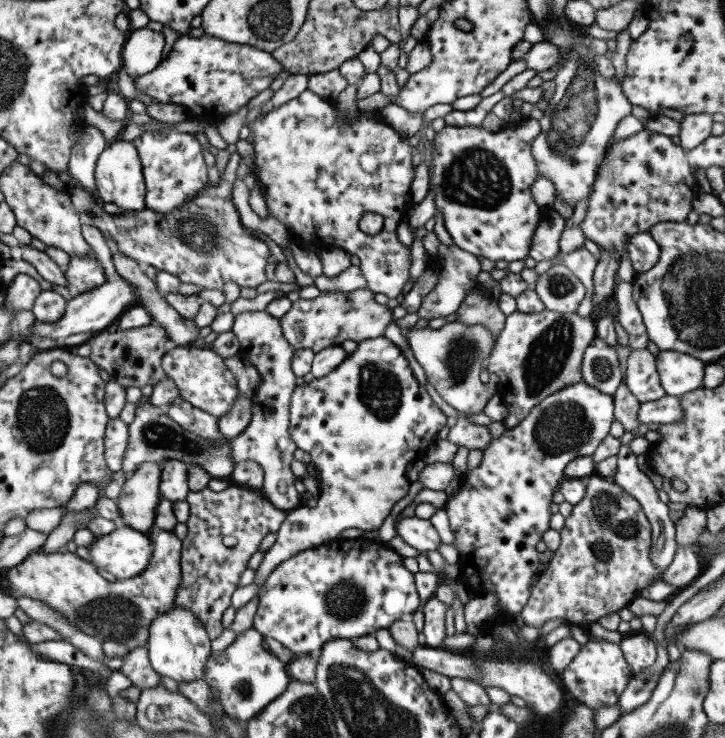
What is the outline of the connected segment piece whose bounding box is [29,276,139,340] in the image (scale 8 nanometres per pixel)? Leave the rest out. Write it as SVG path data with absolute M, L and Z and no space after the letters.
M115 278L111 282L105 282L98 287L79 293L71 300L66 302L63 316L55 324L43 324L34 320L31 326L31 336L49 337L51 339L65 338L70 334L79 334L79 332L101 332L106 329L114 320L117 320L125 310L133 306L139 306L137 302L137 291L133 289L131 283L127 283L122 278Z

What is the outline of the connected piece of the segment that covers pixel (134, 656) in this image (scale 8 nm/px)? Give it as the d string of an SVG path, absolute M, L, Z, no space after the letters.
M146 644L127 652L123 658L123 665L118 671L139 690L162 686L161 677L151 669Z

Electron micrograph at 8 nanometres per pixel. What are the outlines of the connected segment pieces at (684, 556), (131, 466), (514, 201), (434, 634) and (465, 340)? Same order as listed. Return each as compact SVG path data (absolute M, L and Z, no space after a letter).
M676 545L675 555L669 567L662 572L661 580L676 591L689 585L701 572L696 555L695 548Z
M145 399L140 401L135 408L135 418L128 425L127 447L120 469L124 476L129 476L139 464L143 462L163 463L167 460L179 460L186 466L191 464L199 466L210 477L228 479L234 470L230 442L227 437L221 441L209 441L181 429L167 416L165 409L149 404Z
M526 118L517 126L504 126L498 131L488 131L479 126L447 126L435 132L430 143L431 168L429 190L433 191L435 212L441 214L443 225L452 243L477 256L489 260L523 260L528 256L531 236L544 211L531 196L531 185L537 178L535 161L531 155L531 140L539 134L539 123Z
M431 597L426 600L422 607L423 628L421 634L425 637L424 646L439 649L445 638L444 615L448 608L437 598Z
M455 320L437 329L428 326L415 329L411 325L403 328L402 333L413 358L423 369L427 383L445 403L460 415L482 412L493 391L492 384L479 381L479 374L486 368L488 356L494 345L493 335L489 334L485 325L467 325Z

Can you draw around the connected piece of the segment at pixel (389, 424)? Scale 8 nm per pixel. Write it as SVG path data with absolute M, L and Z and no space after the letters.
M383 335L361 340L353 352L331 372L314 378L308 384L296 386L288 405L288 434L296 449L309 454L315 467L318 485L316 506L291 509L285 514L280 528L274 533L275 542L261 558L254 572L253 581L237 587L231 595L230 605L236 611L247 604L259 590L259 584L281 561L298 552L337 539L341 531L356 528L362 531L377 531L393 504L407 494L410 482L405 476L405 467L420 458L421 454L437 440L438 431L445 426L446 417L430 400L425 388L418 384L411 368L399 347Z

